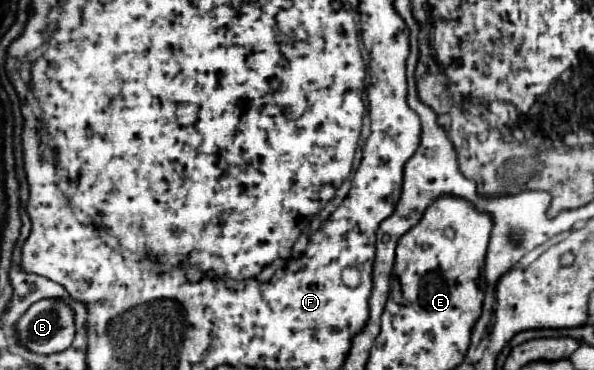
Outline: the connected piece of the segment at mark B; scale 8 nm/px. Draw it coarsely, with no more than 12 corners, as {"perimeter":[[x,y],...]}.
{"perimeter":[[60,298],[32,304],[18,322],[22,344],[66,350],[74,312]]}

